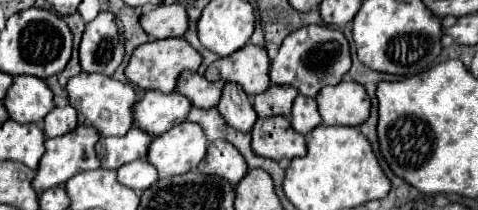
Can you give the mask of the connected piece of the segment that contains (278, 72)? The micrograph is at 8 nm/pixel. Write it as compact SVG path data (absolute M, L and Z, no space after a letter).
M305 25L281 43L277 57L271 63L271 83L293 85L301 95L317 97L325 85L337 85L351 69L351 47L339 29L327 25Z

